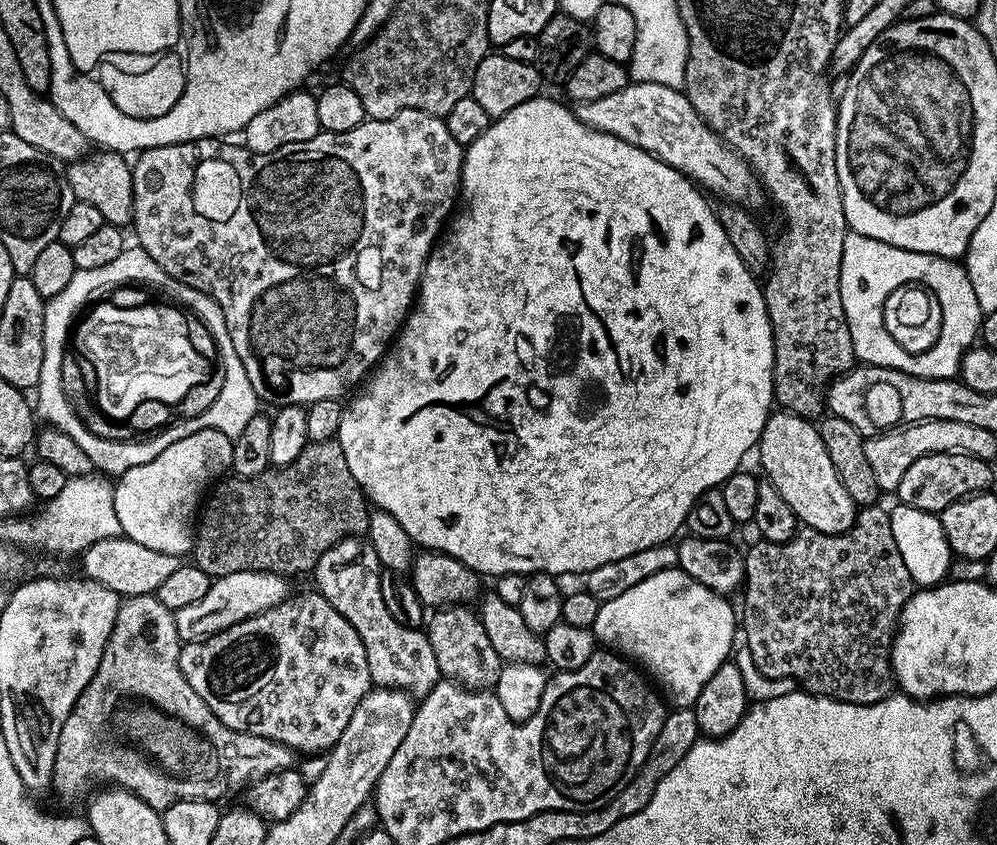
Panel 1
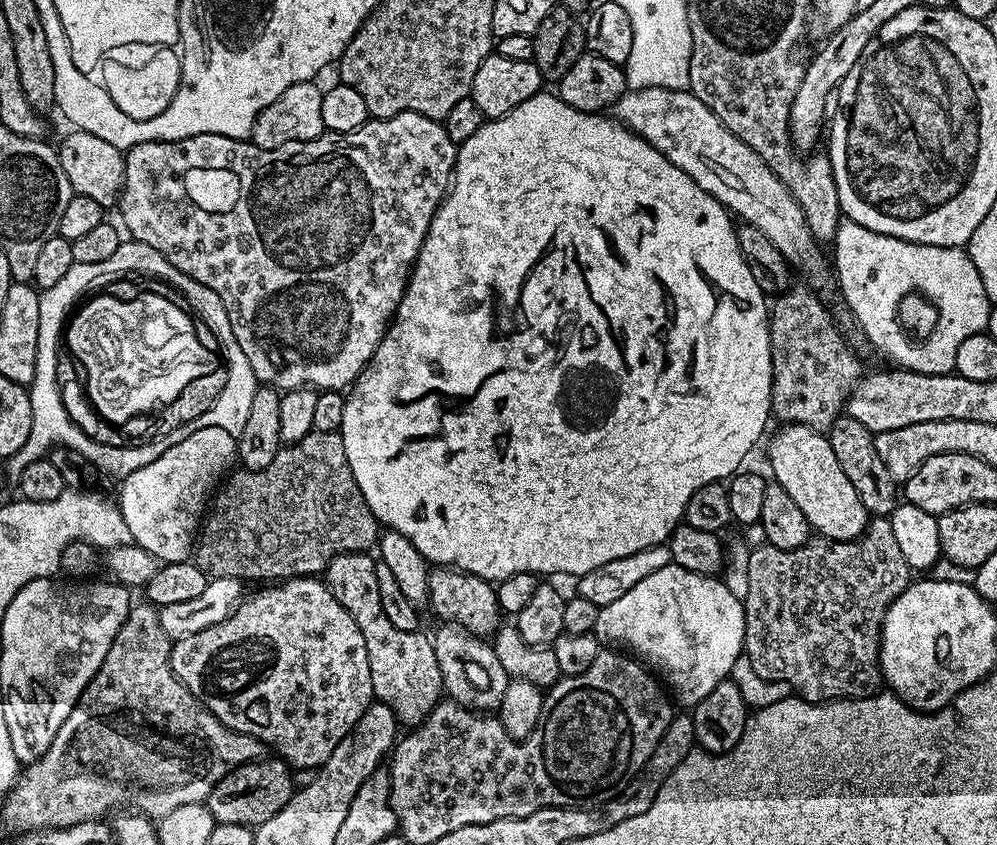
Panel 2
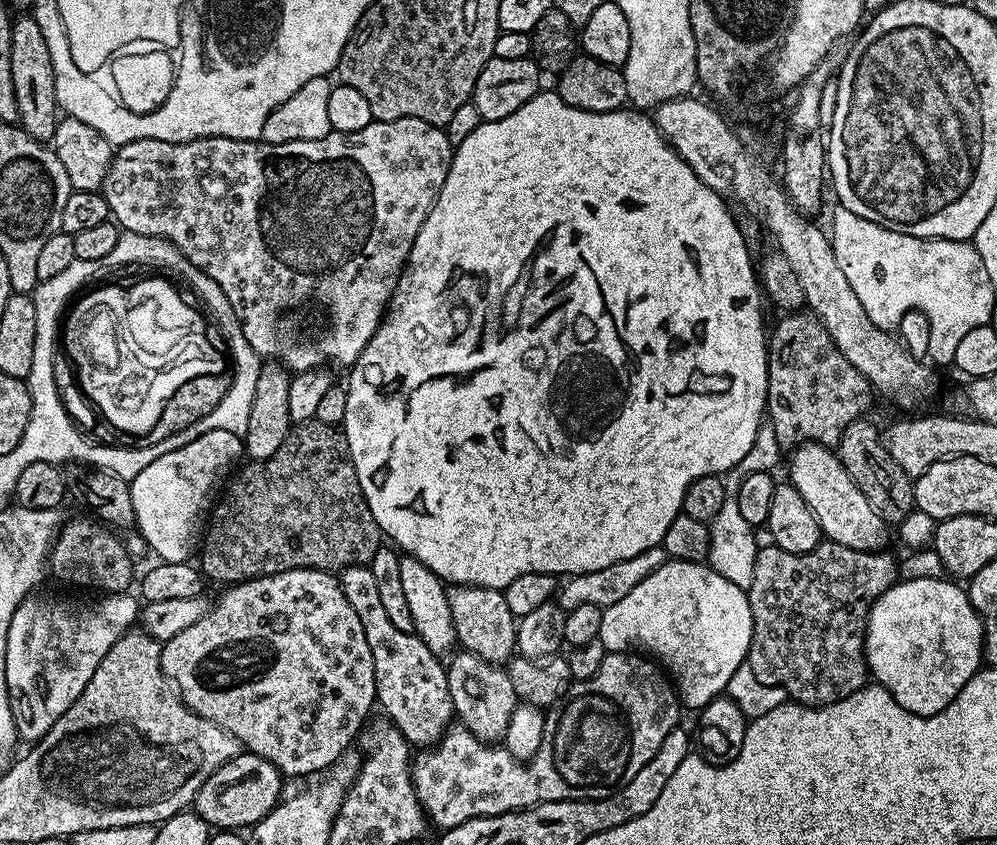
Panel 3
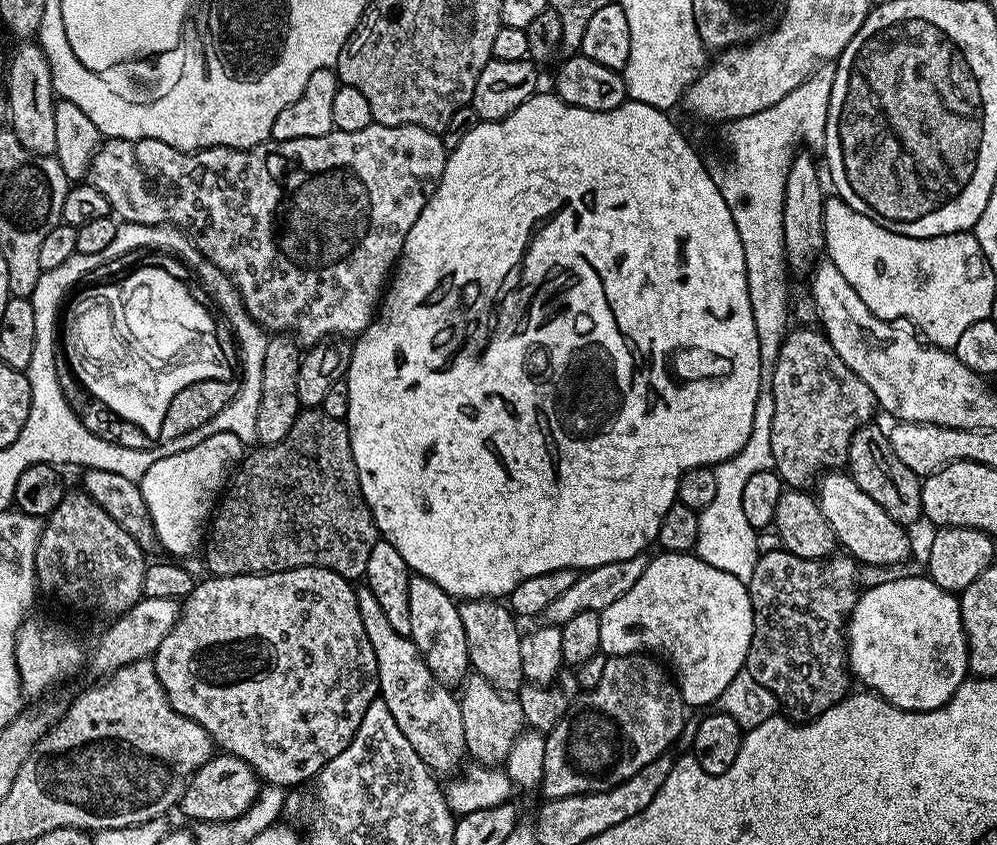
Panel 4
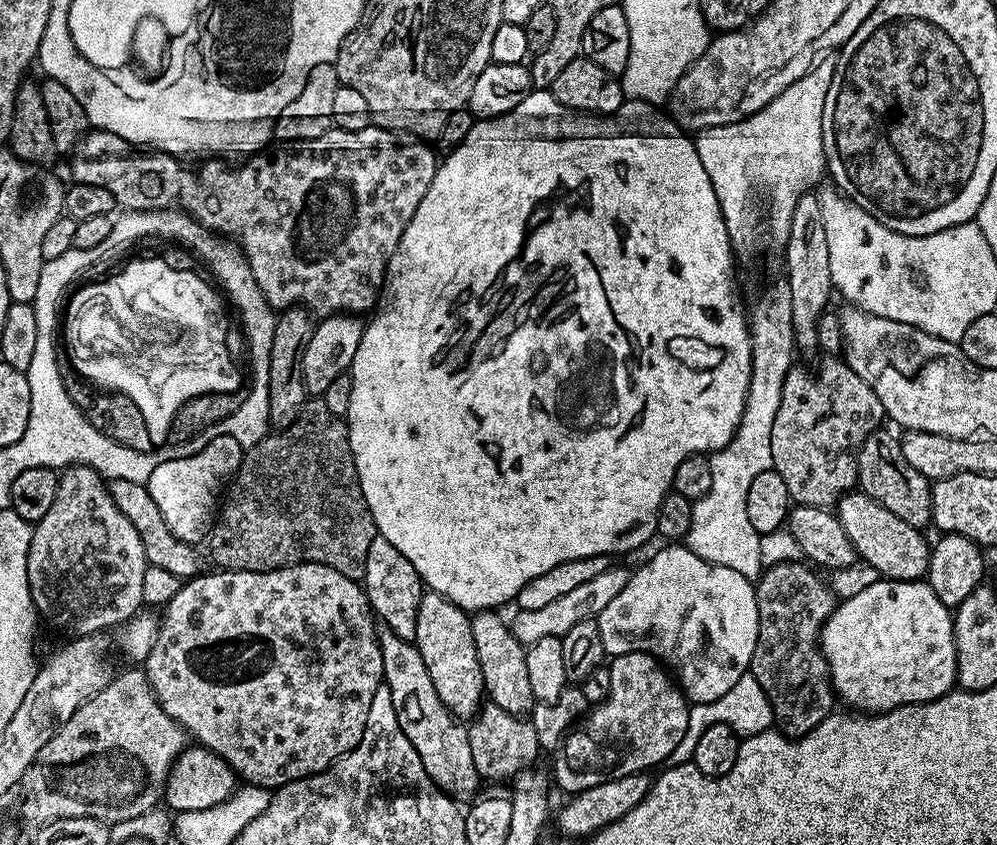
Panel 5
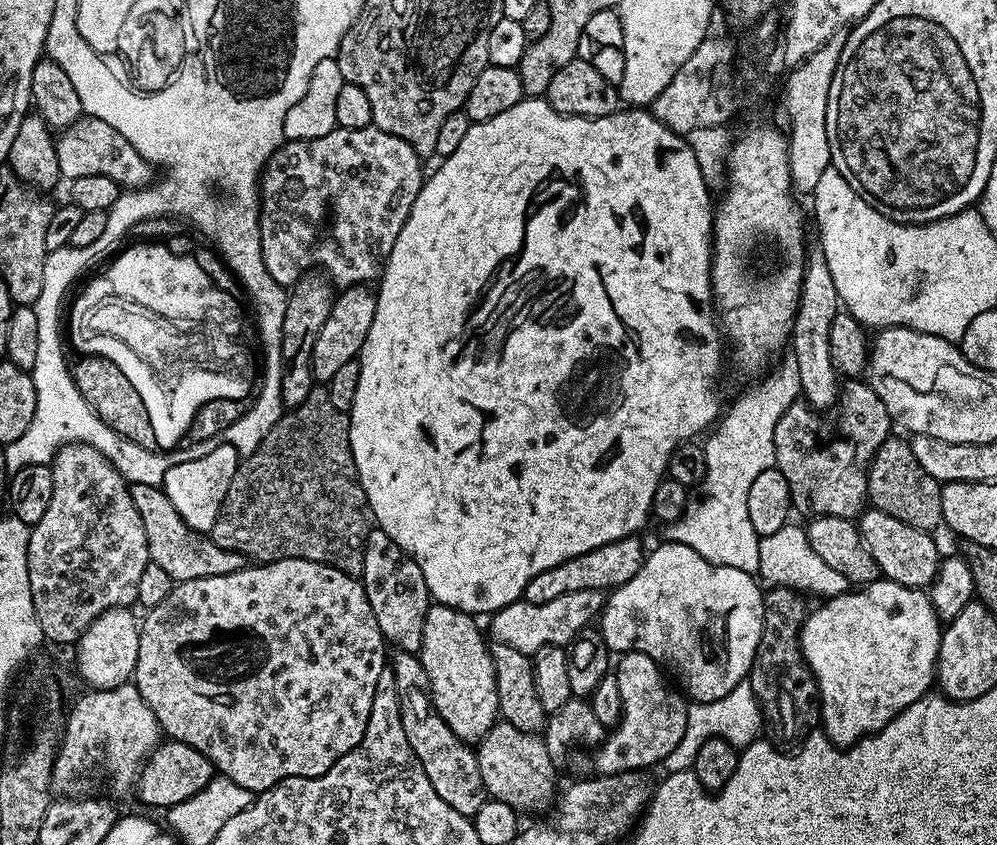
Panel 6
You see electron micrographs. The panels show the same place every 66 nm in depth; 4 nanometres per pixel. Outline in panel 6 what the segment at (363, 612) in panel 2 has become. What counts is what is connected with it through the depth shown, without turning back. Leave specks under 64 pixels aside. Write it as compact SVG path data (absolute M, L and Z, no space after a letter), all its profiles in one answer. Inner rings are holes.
M397 651L395 655L396 657L393 660L391 657L390 670L396 678L396 695L400 698L402 730L406 730L406 738L410 742L418 762L422 762L422 770L426 770L426 778L430 778L430 786L434 786L438 798L442 798L442 802L446 802L446 806L458 810L458 814L475 818L478 812L482 810L486 799L482 774L478 770L475 751L465 741L457 738L454 730L450 730L450 726L446 726L446 722L437 714L436 708L432 704L432 693L428 691L426 670L422 666L419 655L401 651Z

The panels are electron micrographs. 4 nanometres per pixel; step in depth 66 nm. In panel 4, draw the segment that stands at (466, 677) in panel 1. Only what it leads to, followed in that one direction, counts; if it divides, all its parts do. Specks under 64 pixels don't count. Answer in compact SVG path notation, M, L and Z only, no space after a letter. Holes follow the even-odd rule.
M475 674L469 675L463 681L460 690L458 699L462 710L462 730L467 755L477 764L503 765L514 742L526 728L524 711L519 699L515 695L498 690L486 678Z

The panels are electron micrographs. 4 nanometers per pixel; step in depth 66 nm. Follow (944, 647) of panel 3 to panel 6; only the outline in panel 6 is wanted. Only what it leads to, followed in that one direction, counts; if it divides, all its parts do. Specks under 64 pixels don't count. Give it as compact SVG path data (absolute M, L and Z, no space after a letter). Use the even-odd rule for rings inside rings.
M878 579L870 584L863 585L859 590L849 590L842 596L833 596L821 608L816 608L807 613L806 619L800 625L798 643L804 658L804 663L812 671L816 679L816 691L820 697L820 719L823 735L827 736L837 746L847 746L858 743L864 736L870 736L873 732L880 732L890 721L906 706L918 702L924 696L929 695L936 679L936 659L940 653L940 635L942 633L942 621L936 616L932 600L927 591L918 588L907 588L893 580Z

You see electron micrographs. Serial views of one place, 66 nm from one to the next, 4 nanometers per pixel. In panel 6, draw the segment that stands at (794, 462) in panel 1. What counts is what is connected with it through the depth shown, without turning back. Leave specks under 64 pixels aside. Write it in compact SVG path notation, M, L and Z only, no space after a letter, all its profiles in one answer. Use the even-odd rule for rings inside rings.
M875 510L865 511L859 517L858 527L866 550L870 550L870 554L874 554L874 562L878 562L883 579L921 590L931 585L942 559L942 552L936 549L936 544L932 541L933 533L906 526L906 522L898 522L898 518L890 518L890 514Z

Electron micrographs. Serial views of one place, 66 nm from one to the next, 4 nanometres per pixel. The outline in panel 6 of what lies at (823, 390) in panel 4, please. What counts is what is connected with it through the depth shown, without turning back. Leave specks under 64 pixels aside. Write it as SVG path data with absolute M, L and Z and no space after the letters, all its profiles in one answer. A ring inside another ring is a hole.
M852 378L848 384L839 389L838 399L834 405L836 421L831 424L823 420L821 413L807 402L797 402L788 407L786 414L778 418L778 426L774 426L774 450L776 451L776 466L786 478L790 486L792 507L804 518L813 516L833 516L852 520L865 511L868 499L868 467L882 442L893 431L894 425L882 398L874 394L872 385L860 378Z

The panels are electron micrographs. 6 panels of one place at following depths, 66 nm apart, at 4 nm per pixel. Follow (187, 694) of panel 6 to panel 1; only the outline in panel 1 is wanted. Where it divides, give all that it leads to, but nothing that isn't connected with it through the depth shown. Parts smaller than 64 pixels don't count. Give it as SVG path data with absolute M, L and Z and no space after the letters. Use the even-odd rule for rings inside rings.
M309 590L305 596L295 596L285 600L283 604L246 618L204 640L187 641L180 649L180 669L186 682L190 682L190 686L194 686L198 698L202 698L202 702L206 702L206 706L210 706L212 713L227 728L232 728L236 732L249 732L255 736L270 738L293 750L301 748L304 754L317 754L331 750L338 742L338 738L342 738L342 730L346 730L358 702L362 702L362 698L373 687L373 683L370 678L370 666L366 666L366 646L362 646L362 638L358 638L358 630L354 630L354 626L350 626L350 622L346 622L346 618L342 618L342 614L338 614L338 610L334 610L334 606L330 606L330 602L326 602L326 598L319 592Z

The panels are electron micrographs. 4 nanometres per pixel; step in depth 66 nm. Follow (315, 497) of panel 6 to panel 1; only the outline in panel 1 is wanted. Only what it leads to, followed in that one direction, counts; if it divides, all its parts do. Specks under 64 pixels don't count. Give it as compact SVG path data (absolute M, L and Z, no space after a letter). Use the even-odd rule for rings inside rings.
M337 439L317 444L310 442L302 454L294 458L294 462L273 467L254 478L231 479L215 485L198 516L198 527L194 533L194 562L207 576L215 578L239 572L273 572L295 578L299 572L311 573L318 558L322 558L330 546L342 542L347 536L360 538L367 533L370 504L354 474L350 474L346 454L342 454L342 446Z

